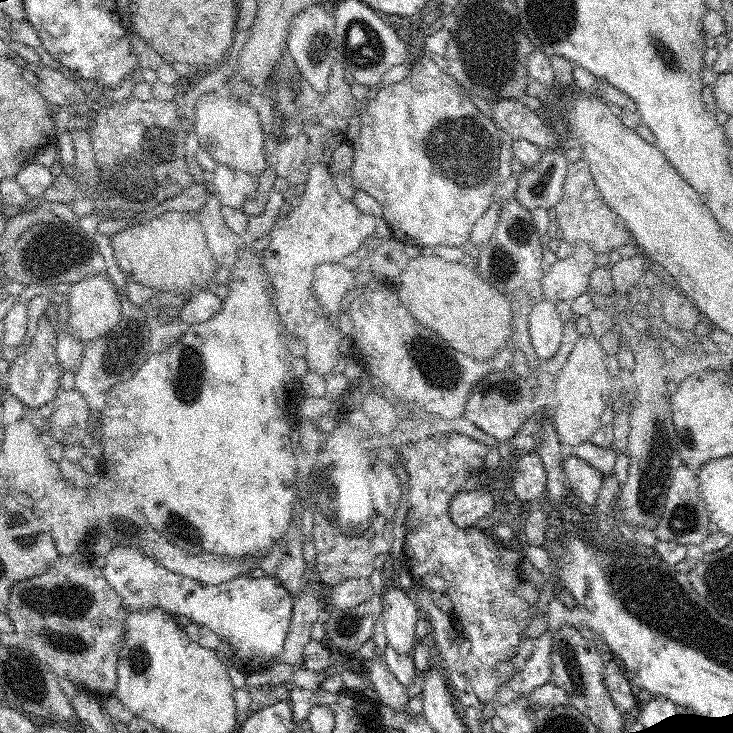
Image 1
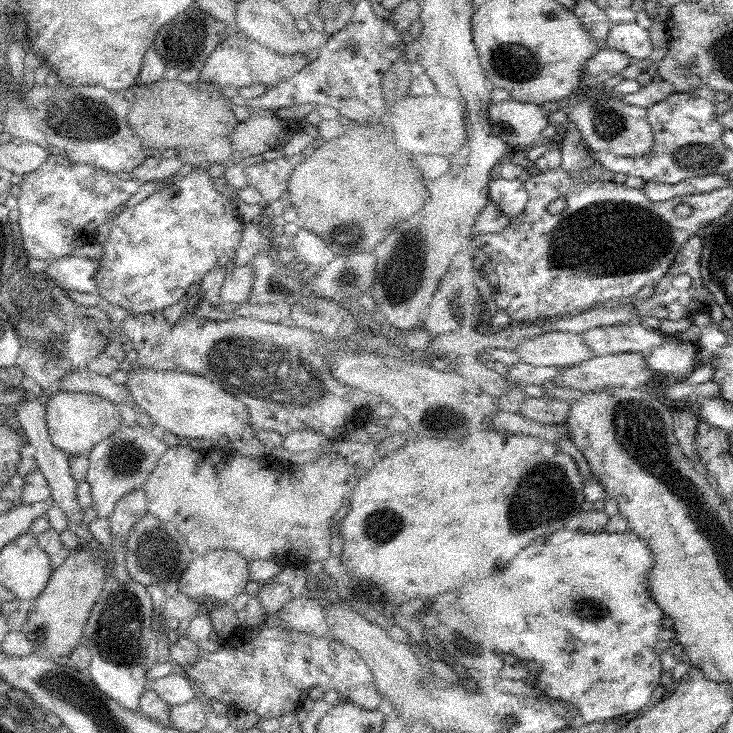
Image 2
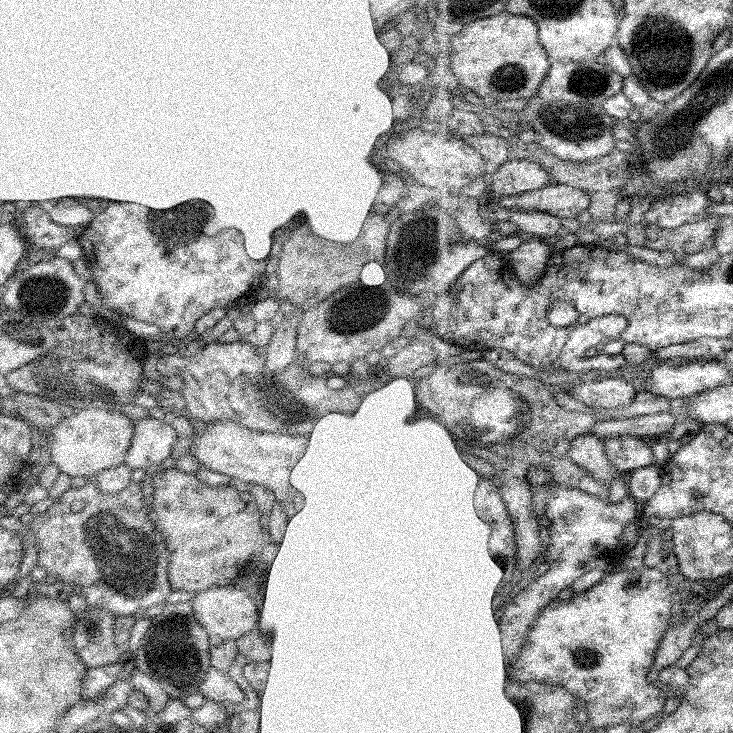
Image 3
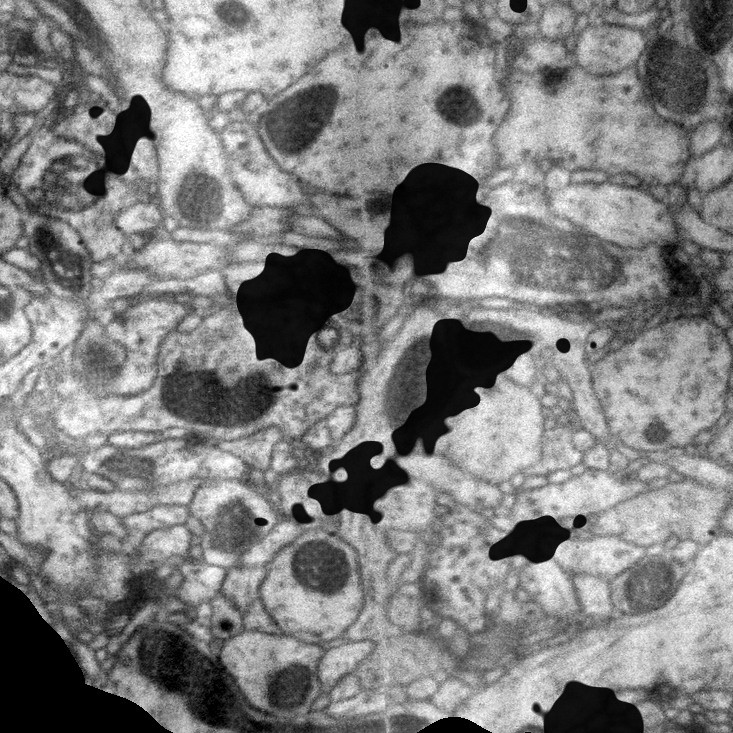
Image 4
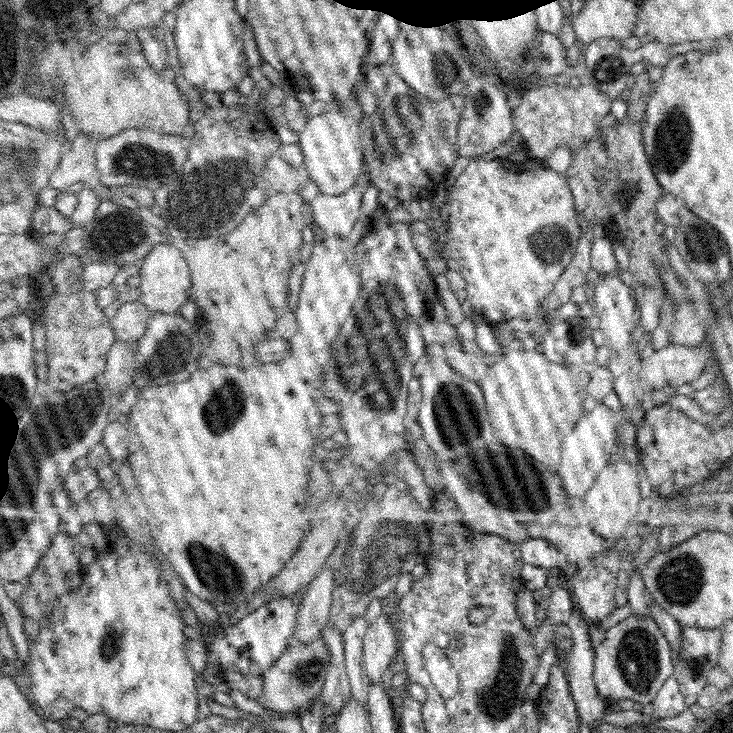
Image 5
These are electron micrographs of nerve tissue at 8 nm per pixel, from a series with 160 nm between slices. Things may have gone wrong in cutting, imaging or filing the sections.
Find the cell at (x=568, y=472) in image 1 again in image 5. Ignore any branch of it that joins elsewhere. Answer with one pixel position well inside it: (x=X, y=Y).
(x=595, y=587)

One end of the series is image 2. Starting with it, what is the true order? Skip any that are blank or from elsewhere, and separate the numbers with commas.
2, 4, 5, 3, 1

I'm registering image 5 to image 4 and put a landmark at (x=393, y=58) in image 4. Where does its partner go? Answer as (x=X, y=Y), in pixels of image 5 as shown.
(x=168, y=477)

